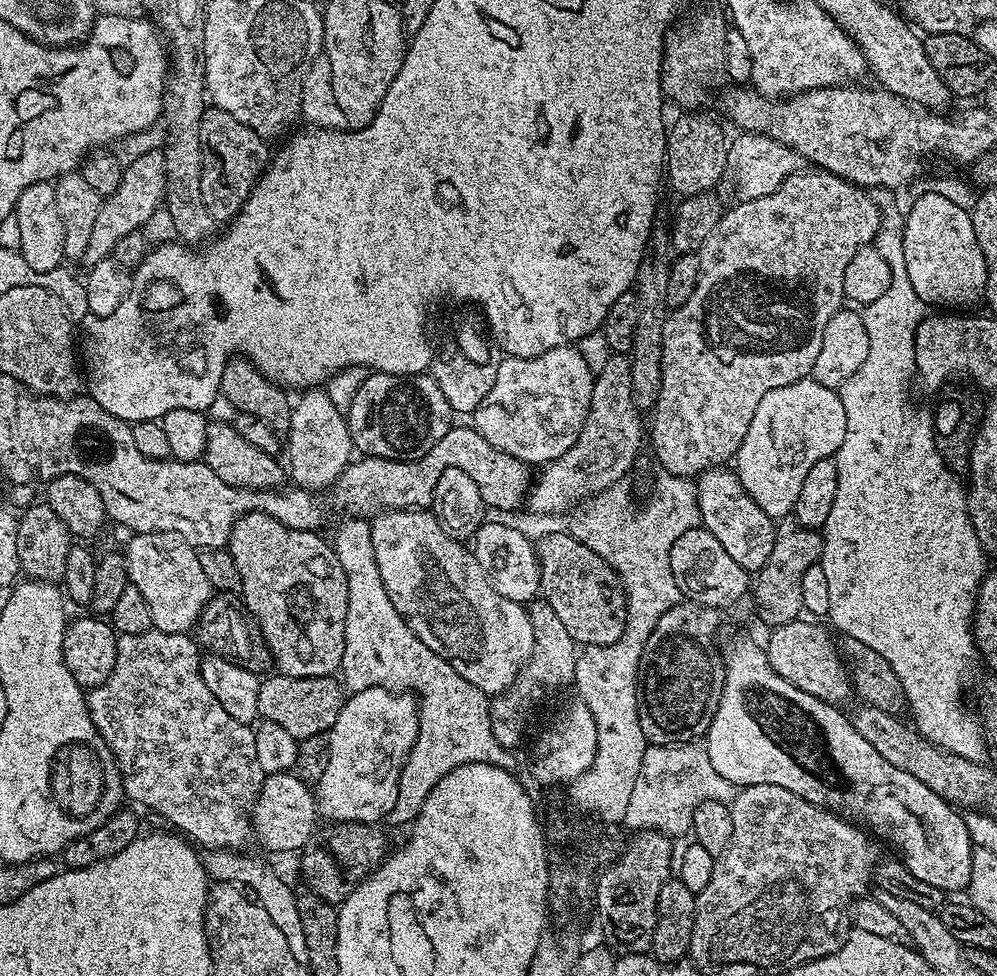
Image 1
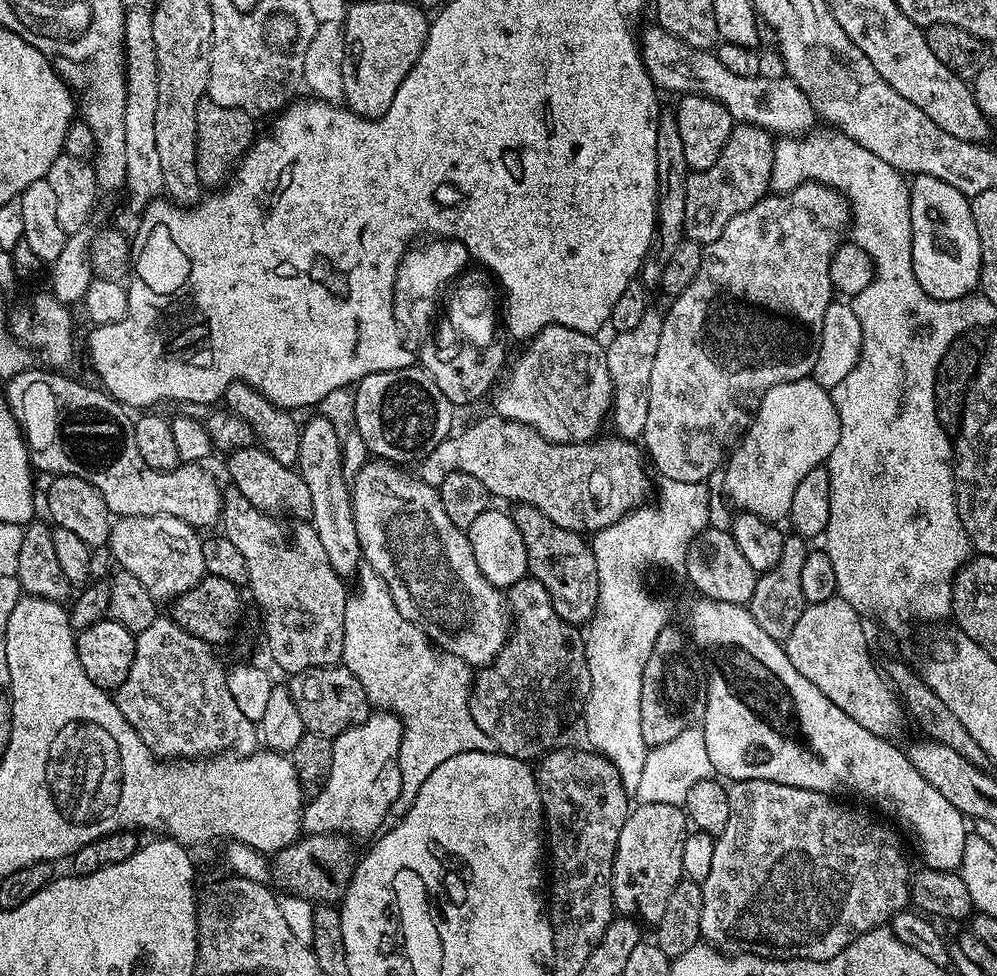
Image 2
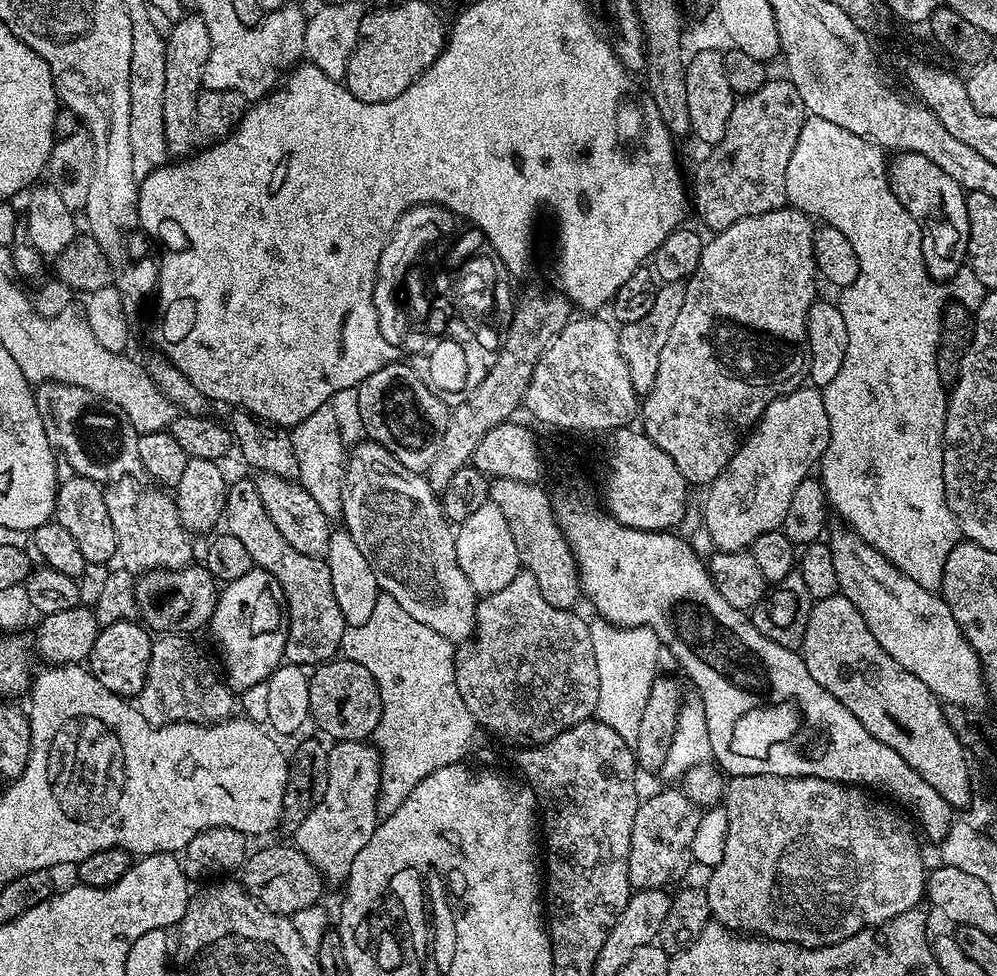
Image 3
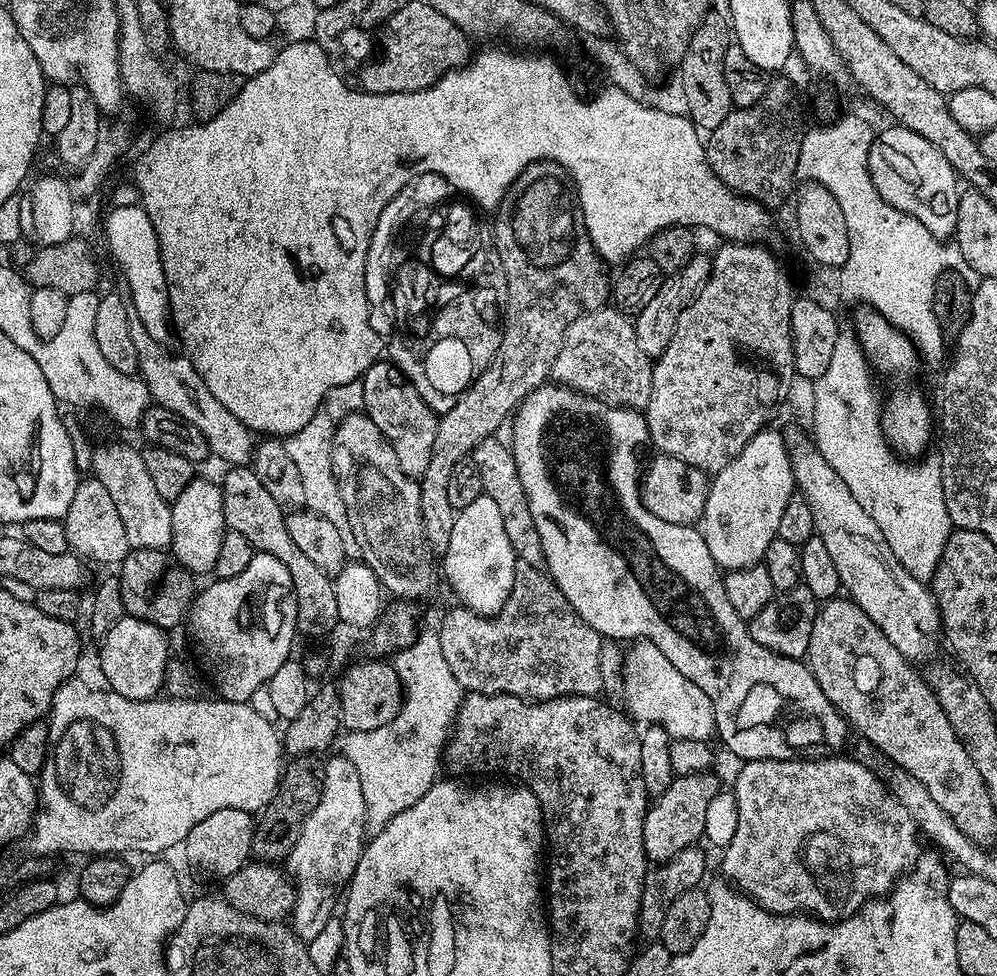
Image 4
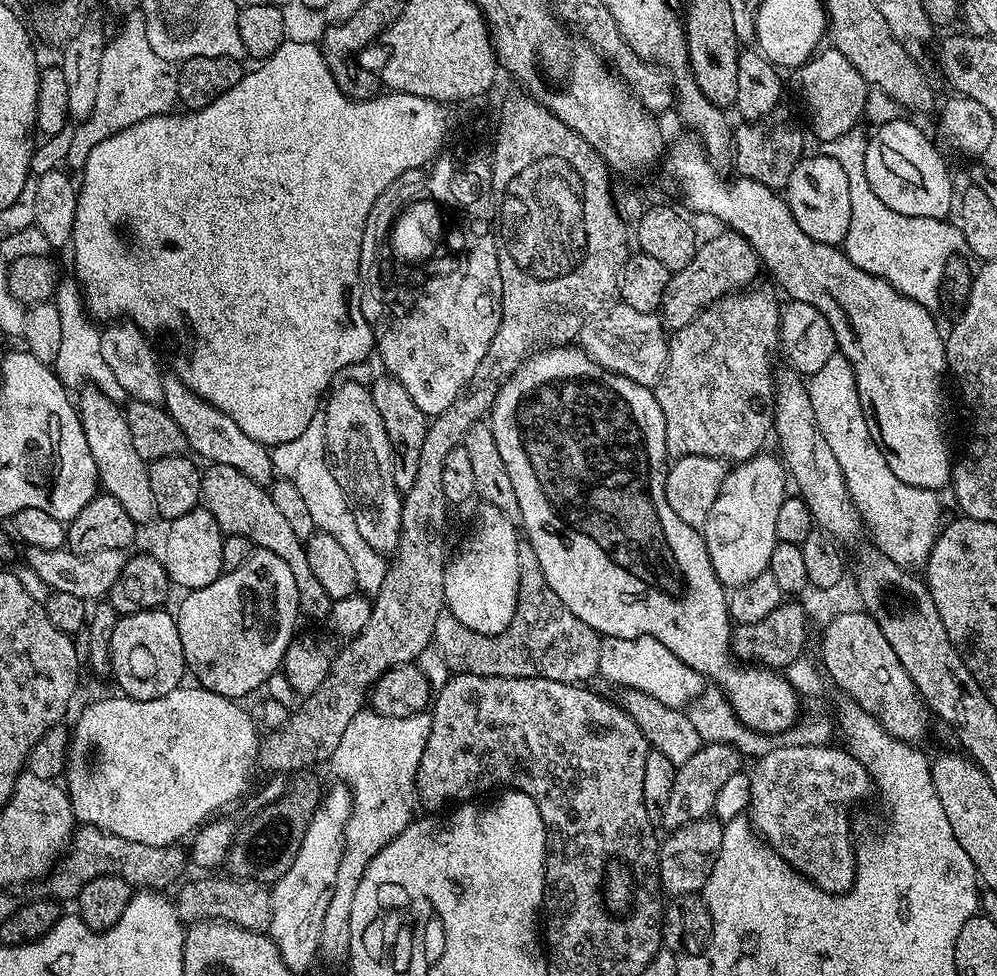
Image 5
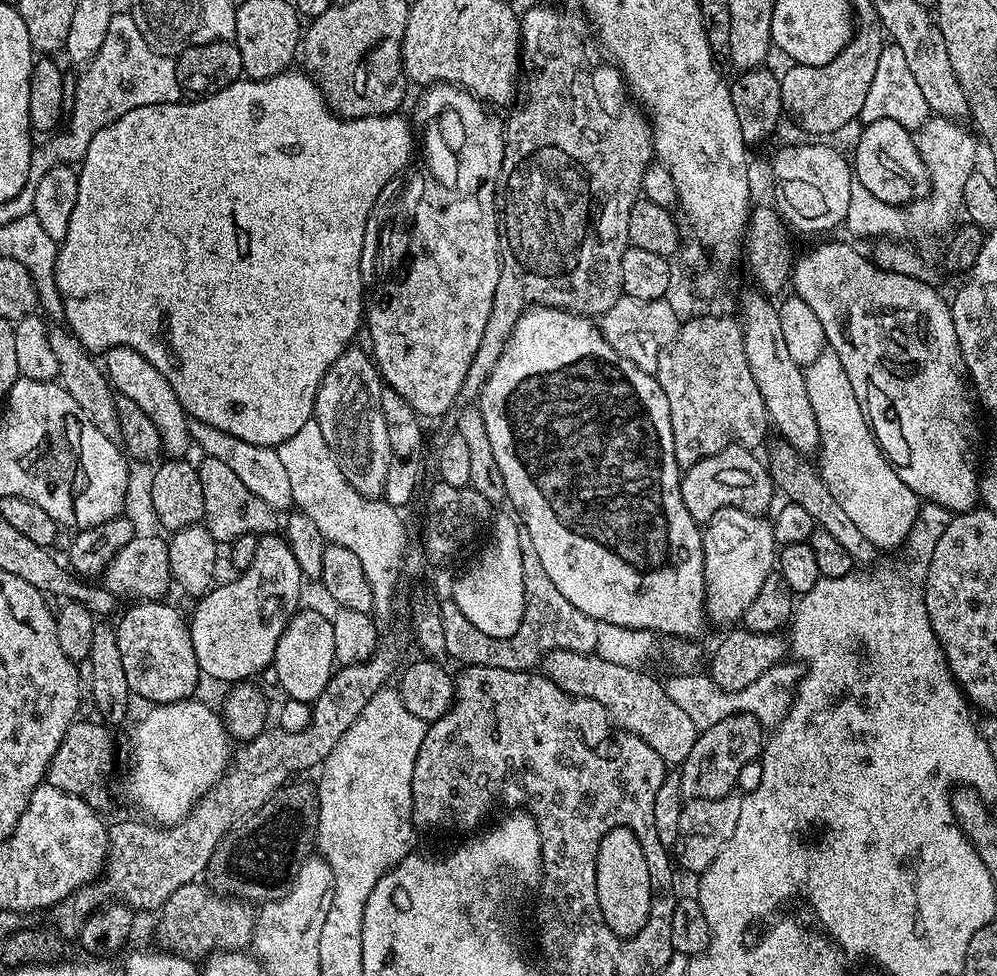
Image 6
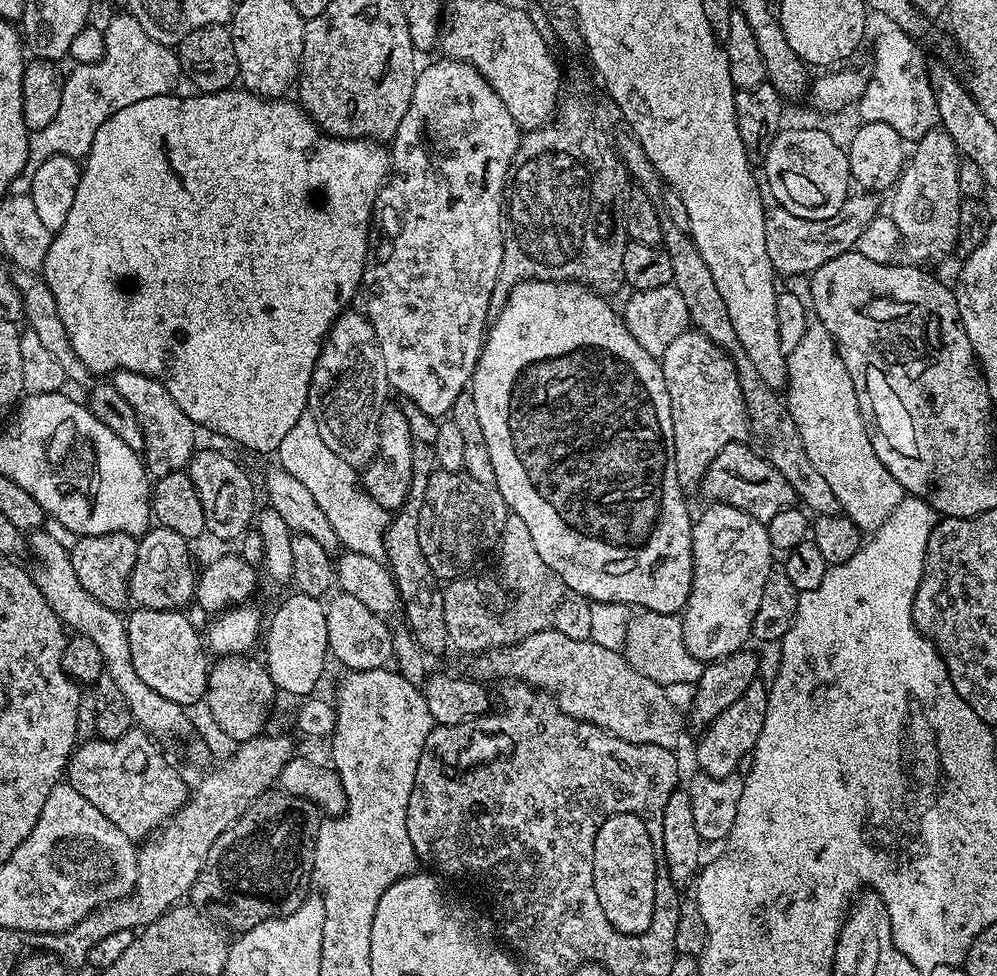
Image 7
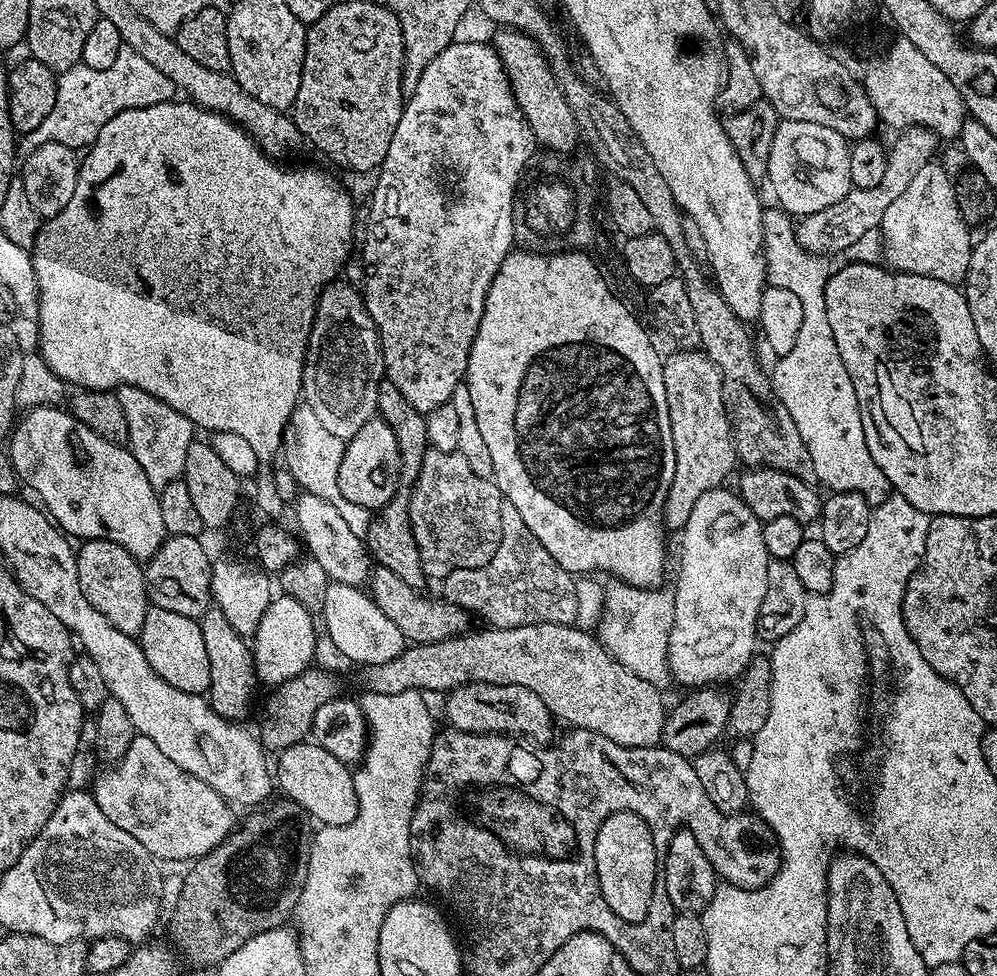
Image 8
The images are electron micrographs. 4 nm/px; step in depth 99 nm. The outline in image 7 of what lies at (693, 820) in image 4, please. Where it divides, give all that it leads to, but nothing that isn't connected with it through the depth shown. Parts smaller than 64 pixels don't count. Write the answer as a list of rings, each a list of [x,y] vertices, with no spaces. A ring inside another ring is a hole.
[[[757,682],[746,686],[746,694],[738,698],[738,702],[726,706],[714,722],[703,729],[700,741],[696,744],[696,764],[705,776],[726,778],[733,775],[746,754],[752,754],[756,749],[758,734],[762,734],[762,722],[766,722],[766,706],[768,705],[768,688]]]

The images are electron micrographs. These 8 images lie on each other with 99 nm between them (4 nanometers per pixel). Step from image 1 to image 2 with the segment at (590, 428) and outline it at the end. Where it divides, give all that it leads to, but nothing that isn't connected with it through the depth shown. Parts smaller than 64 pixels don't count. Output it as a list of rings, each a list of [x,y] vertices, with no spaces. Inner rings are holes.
[[[649,310],[647,314],[642,318],[642,322],[638,322],[638,326],[634,326],[634,330],[626,330],[625,332],[617,332],[611,338],[612,341],[607,341],[604,357],[606,358],[606,370],[610,370],[610,382],[612,383],[612,406],[610,409],[610,428],[612,428],[617,437],[635,441],[637,438],[643,437],[644,427],[646,426],[646,409],[650,407],[650,374],[654,367],[654,354],[658,354],[658,338],[662,338],[662,322],[664,321],[663,315],[656,310]]]

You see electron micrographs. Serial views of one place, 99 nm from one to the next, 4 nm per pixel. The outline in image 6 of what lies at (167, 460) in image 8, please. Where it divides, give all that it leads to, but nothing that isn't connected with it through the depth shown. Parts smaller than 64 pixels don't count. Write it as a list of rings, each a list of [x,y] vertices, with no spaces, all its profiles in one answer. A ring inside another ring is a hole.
[[[126,346],[110,348],[102,356],[102,367],[108,377],[109,384],[116,392],[126,394],[139,406],[144,413],[154,422],[158,429],[158,438],[162,438],[161,453],[168,458],[184,458],[189,455],[188,447],[193,447],[191,436],[190,417],[185,412],[182,402],[178,402],[178,394],[174,394],[170,382],[158,374],[158,369],[146,362],[138,350],[130,350]]]

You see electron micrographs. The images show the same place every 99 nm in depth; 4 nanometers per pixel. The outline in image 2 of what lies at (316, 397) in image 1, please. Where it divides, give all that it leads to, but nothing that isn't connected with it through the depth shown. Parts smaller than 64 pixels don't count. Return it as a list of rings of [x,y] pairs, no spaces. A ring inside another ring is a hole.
[[[321,415],[303,423],[299,438],[299,462],[297,471],[310,489],[310,523],[321,539],[326,556],[339,576],[350,578],[359,571],[362,554],[358,542],[357,526],[353,520],[353,504],[348,476],[344,474],[342,444],[339,429]]]

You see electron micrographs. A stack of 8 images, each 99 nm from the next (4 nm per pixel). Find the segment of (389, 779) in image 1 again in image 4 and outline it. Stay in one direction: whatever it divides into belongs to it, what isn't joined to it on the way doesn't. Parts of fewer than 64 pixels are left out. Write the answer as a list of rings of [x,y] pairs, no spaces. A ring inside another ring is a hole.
[[[336,754],[324,760],[322,779],[324,789],[318,806],[304,820],[302,834],[298,834],[298,842],[294,842],[294,850],[290,850],[286,861],[286,871],[296,885],[290,927],[305,942],[317,938],[337,911],[336,891],[351,880],[366,843],[368,819],[358,770],[343,754]]]

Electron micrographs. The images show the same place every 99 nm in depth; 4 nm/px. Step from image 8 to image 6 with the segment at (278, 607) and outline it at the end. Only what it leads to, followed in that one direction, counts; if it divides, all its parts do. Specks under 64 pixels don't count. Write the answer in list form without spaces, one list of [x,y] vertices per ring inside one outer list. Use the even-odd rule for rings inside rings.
[[[320,612],[296,614],[286,625],[284,635],[277,644],[274,661],[277,685],[284,687],[284,696],[299,698],[303,704],[311,704],[330,682],[337,663],[334,642],[332,641],[332,622]]]

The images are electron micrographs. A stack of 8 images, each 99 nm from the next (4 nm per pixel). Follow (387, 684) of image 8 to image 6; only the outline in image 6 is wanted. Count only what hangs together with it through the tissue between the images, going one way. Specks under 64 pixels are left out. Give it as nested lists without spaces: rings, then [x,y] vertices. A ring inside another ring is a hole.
[[[554,650],[544,657],[542,672],[543,675],[549,676],[563,692],[569,692],[572,697],[590,698],[601,704],[608,711],[608,717],[612,719],[617,728],[624,728],[627,732],[634,733],[635,736],[642,738],[669,765],[678,766],[682,764],[699,736],[700,731],[694,726],[692,719],[669,698],[665,692],[664,684],[646,674],[647,671],[643,669],[606,662],[604,658],[586,652]]]

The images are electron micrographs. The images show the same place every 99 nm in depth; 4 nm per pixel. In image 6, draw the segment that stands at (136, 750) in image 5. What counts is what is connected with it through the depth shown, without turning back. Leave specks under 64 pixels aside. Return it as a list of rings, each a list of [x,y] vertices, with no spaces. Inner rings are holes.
[[[189,698],[179,700],[173,704],[158,704],[149,707],[149,712],[141,718],[136,724],[136,729],[132,732],[132,761],[128,764],[128,777],[124,780],[124,792],[128,795],[128,800],[137,808],[141,817],[147,818],[151,823],[157,826],[167,826],[177,824],[182,817],[188,815],[192,811],[193,806],[201,800],[215,784],[218,783],[221,776],[228,771],[230,761],[234,755],[234,740],[228,735],[227,729],[224,727],[224,719],[216,708],[212,709],[210,705],[203,704],[200,698]]]

